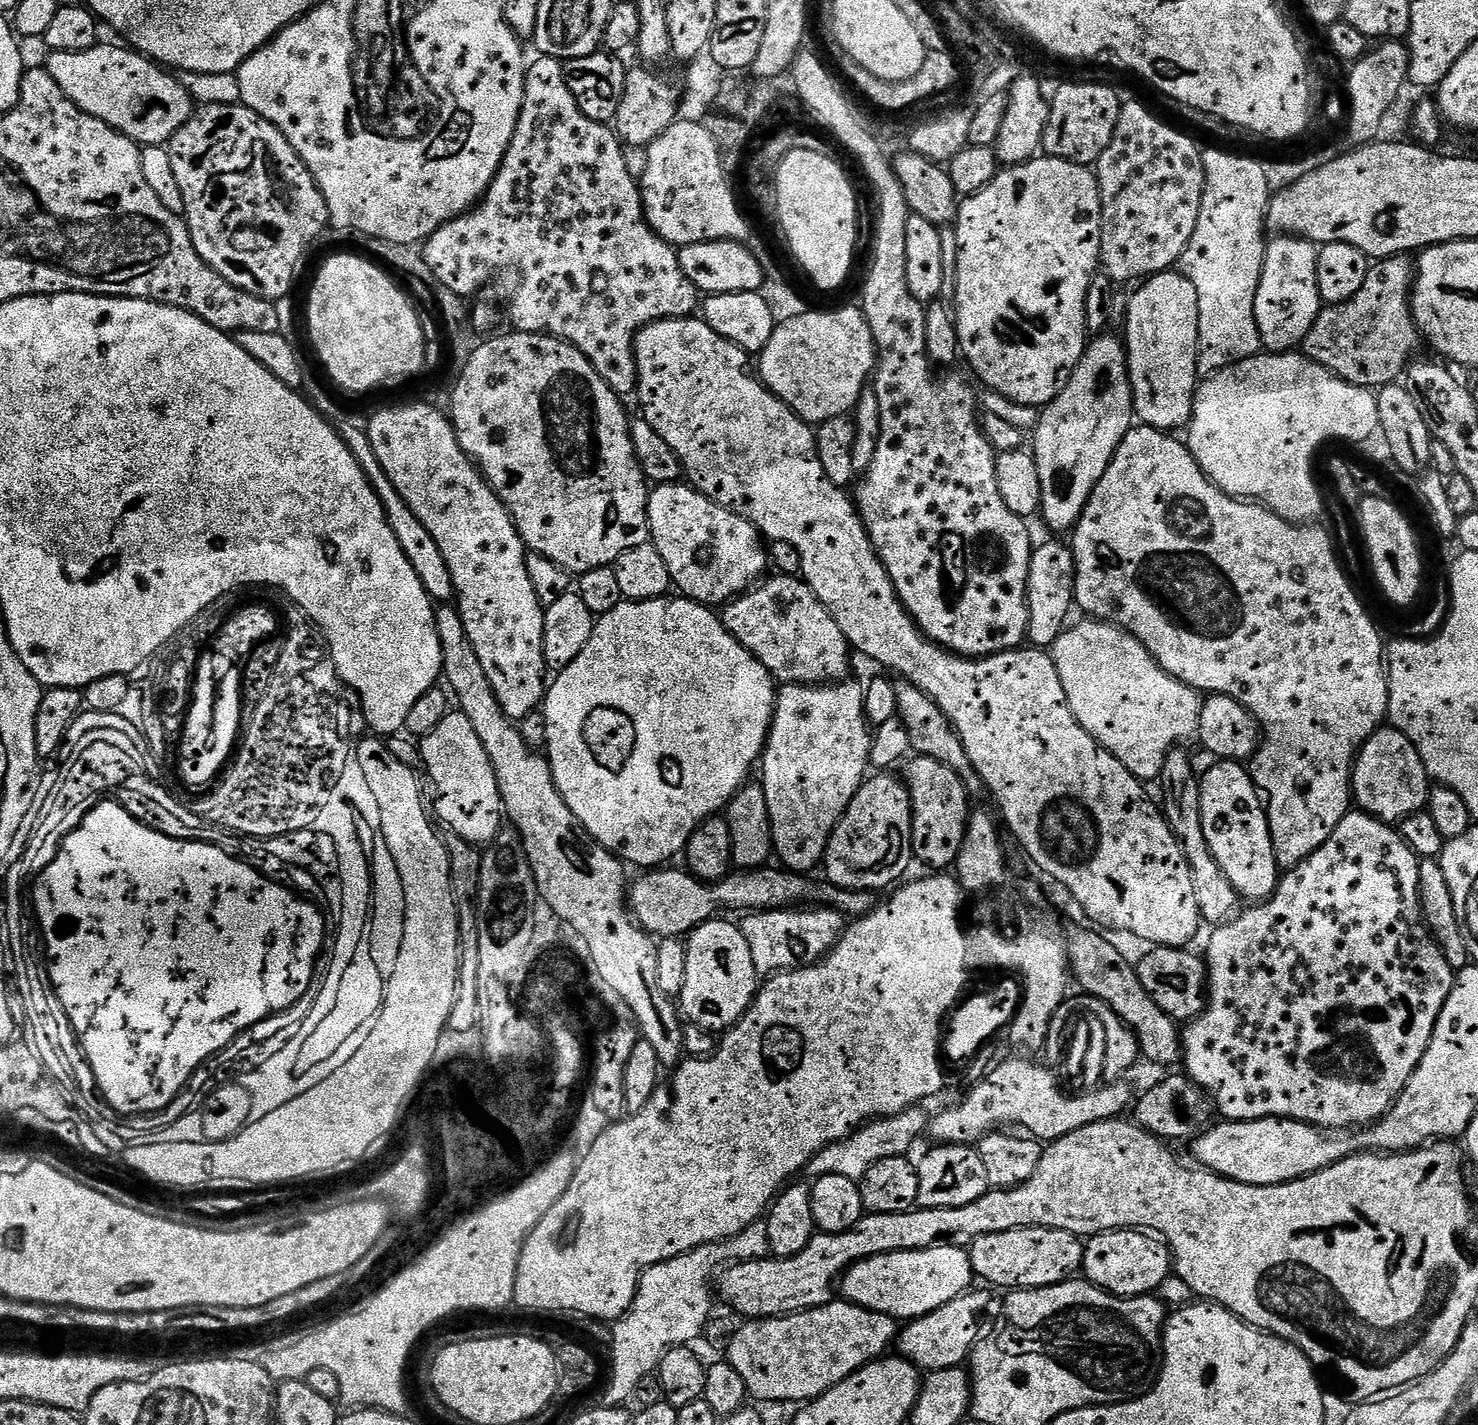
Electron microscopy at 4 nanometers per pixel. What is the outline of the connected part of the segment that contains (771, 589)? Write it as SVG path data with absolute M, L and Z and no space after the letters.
M779 574L770 576L723 605L726 630L730 630L777 681L789 684L843 681L849 675L850 645L838 622L828 613L828 607L803 579Z

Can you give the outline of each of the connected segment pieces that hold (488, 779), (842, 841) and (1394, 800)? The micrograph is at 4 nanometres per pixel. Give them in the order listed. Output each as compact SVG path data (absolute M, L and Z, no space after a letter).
M459 710L449 711L446 718L442 718L442 722L438 722L438 726L434 726L434 730L430 730L430 734L422 737L420 742L420 759L422 761L422 768L428 771L428 776L432 779L432 784L436 787L436 812L440 815L440 820L446 826L448 832L458 834L458 838L462 838L466 842L475 844L477 846L487 846L491 844L496 835L499 834L502 827L502 817L505 815L504 803L500 797L500 787L498 786L498 778L494 774L494 766L490 762L490 758L486 754L486 746L482 746L482 738L478 738L478 733L474 730L474 725L470 723L470 718L466 718L466 714Z
M869 775L861 784L844 817L836 823L822 861L822 868L828 871L827 883L852 892L875 893L876 888L891 889L901 879L899 876L914 864L912 799L908 785L899 775L874 775L878 776Z
M1382 726L1356 753L1352 766L1352 794L1361 812L1395 825L1410 814L1425 811L1430 791L1430 777L1418 750L1397 728Z

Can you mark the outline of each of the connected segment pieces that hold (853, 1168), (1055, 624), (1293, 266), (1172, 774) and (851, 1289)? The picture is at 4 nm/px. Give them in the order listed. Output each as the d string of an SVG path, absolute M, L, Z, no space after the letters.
M923 1107L907 1108L897 1116L881 1116L875 1120L867 1121L863 1126L852 1132L846 1139L836 1144L826 1146L809 1162L807 1171L812 1174L827 1174L837 1172L842 1178L863 1181L864 1175L882 1160L894 1156L908 1156L911 1148L915 1146L916 1139L928 1131L929 1113L924 1113Z
M1052 540L1049 544L1037 543L1032 550L1030 558L1030 570L1028 571L1028 635L1026 637L1029 645L1041 650L1051 649L1052 643L1064 633L1069 623L1068 615L1074 612L1074 601L1076 599L1076 559L1071 547L1067 543L1059 544Z
M1280 234L1275 238L1277 240L1267 241L1258 294L1254 298L1254 318L1258 322L1260 343L1269 353L1299 349L1322 307L1318 290L1317 245L1303 236Z
M1184 746L1171 748L1166 754L1158 787L1164 791L1164 804L1162 803L1164 818L1186 854L1186 862L1190 862L1190 874L1194 878L1194 894L1198 894L1201 921L1208 926L1227 924L1241 911L1242 901L1230 878L1222 874L1222 866L1218 866L1218 858L1210 854L1210 842L1206 842L1206 833L1202 830L1200 776Z
M938 1244L934 1248L887 1252L860 1260L848 1267L839 1281L838 1292L852 1304L907 1322L946 1306L946 1302L954 1302L954 1298L973 1287L972 1280L974 1273L967 1251L953 1244Z

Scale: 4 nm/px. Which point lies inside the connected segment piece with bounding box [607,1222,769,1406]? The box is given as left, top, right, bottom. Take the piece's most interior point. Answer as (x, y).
(674, 1298)

